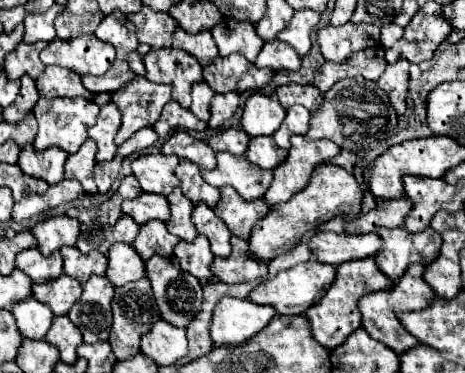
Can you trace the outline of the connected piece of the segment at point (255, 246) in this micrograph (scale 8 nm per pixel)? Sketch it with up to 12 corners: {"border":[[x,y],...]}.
{"border":[[319,164],[303,190],[271,206],[247,240],[257,260],[295,248],[363,200],[351,172]]}

